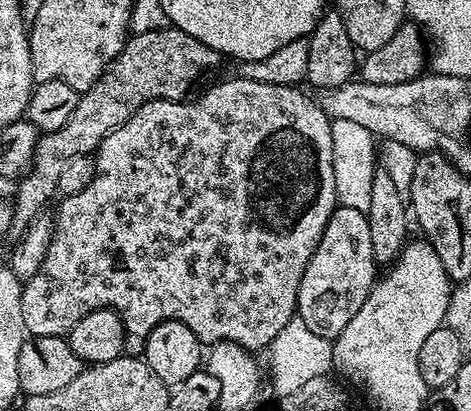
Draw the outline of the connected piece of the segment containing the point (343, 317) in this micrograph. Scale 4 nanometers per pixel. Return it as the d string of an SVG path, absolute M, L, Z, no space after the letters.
M337 206L330 214L330 222L326 222L326 230L322 230L322 238L306 266L306 274L302 274L296 299L298 318L306 322L314 334L335 338L342 334L346 322L362 310L362 302L366 302L377 279L378 265L374 246L370 246L367 215Z

